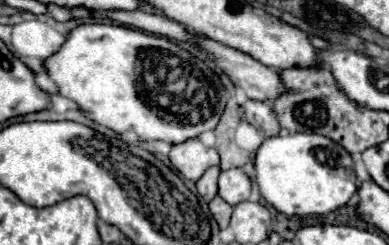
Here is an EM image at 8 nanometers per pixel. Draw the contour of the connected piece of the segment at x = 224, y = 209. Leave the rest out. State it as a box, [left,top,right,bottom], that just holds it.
[210,197,232,229]

